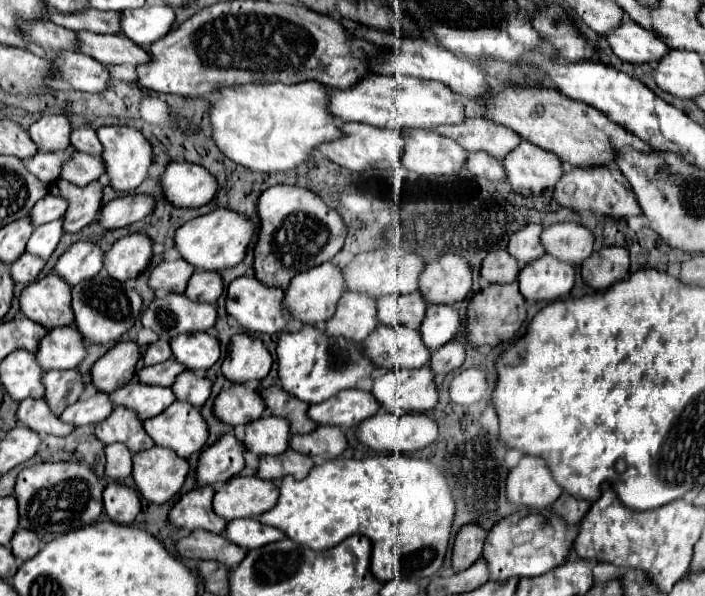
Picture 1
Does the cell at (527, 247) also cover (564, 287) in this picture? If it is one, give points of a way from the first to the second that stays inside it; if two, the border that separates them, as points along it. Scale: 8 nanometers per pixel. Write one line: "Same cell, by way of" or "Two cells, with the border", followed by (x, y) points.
Two cells, with the border (520, 268), (526, 267), (529, 263), (531, 263), (531, 261), (539, 259), (539, 257), (542, 257), (545, 254)

